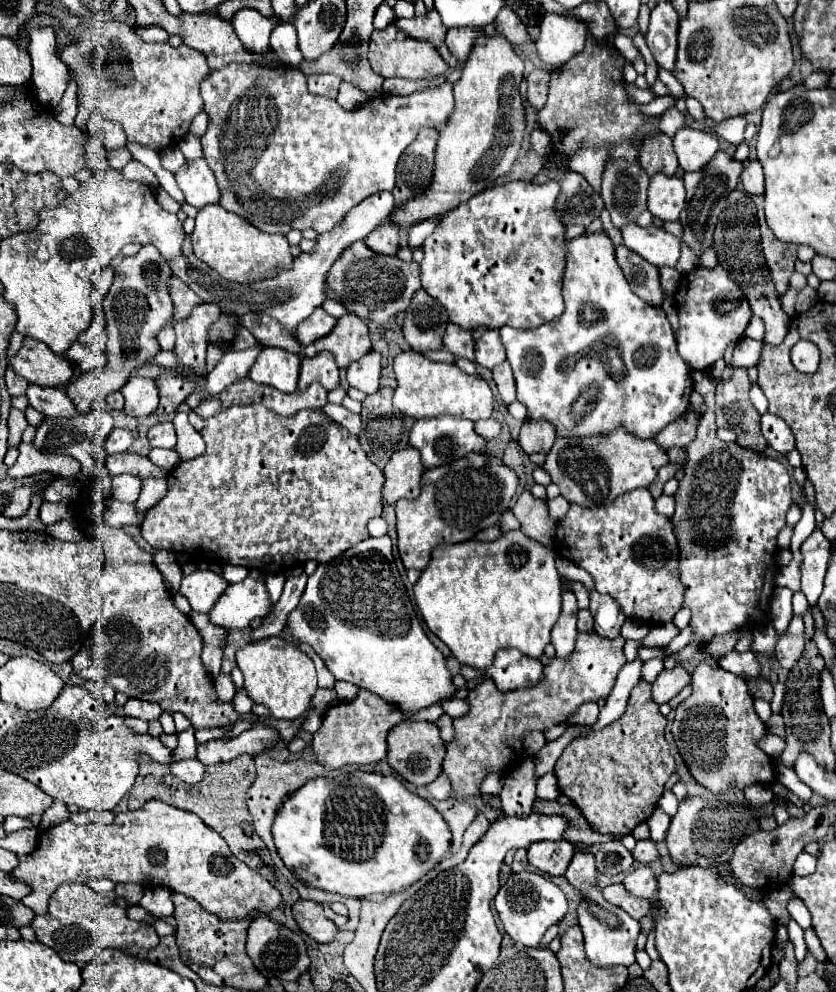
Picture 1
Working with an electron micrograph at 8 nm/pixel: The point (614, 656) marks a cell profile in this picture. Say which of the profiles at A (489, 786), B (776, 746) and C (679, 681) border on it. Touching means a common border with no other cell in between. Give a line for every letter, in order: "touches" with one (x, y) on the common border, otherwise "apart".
A: touches (486, 777)
B: apart
C: apart

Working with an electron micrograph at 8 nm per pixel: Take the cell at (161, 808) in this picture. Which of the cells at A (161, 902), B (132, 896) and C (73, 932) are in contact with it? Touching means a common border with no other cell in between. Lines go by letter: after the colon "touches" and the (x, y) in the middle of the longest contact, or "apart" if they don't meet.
A: touches (159, 886)
B: touches (132, 882)
C: touches (54, 892)

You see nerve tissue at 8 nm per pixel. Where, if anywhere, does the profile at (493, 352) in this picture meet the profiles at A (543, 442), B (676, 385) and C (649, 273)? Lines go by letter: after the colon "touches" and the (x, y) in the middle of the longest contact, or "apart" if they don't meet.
A: apart
B: touches (502, 344)
C: apart

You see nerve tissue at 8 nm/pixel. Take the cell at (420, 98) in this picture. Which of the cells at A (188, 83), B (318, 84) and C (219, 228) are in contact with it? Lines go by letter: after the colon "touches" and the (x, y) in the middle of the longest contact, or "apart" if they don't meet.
A: touches (200, 91)
B: touches (314, 93)
C: touches (249, 222)

